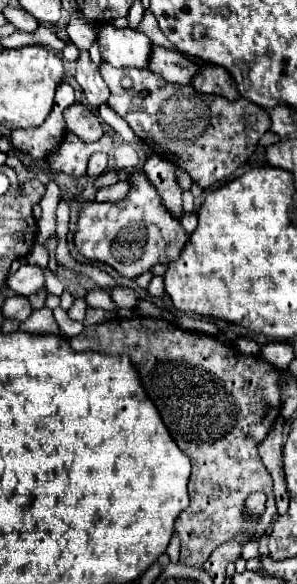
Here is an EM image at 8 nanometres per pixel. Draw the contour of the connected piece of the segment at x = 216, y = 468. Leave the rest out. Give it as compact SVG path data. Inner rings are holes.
M119 318L101 324L87 326L79 336L71 338L71 348L75 352L95 350L111 356L121 356L129 352L131 362L141 374L147 396L157 406L165 426L169 428L177 446L191 460L191 478L189 478L189 506L177 516L175 532L181 538L181 564L201 568L209 554L221 546L223 542L259 542L259 538L267 532L269 524L277 518L275 498L273 498L273 480L269 480L269 472L261 462L257 452L259 442L263 442L273 428L275 420L281 414L281 386L279 386L279 370L265 362L261 356L241 354L235 344L225 344L215 336L177 328L165 318ZM251 492L263 492L267 496L267 512L257 522L249 522L243 516L245 500Z

